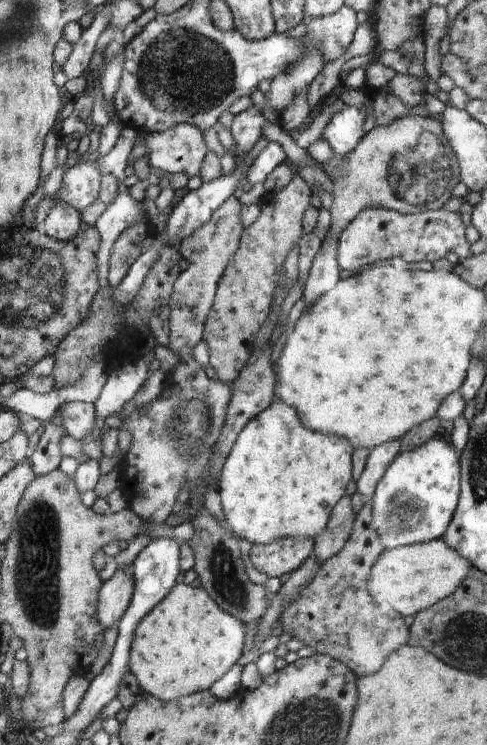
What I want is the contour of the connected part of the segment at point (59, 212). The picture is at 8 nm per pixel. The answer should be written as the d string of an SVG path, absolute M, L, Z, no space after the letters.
M60 201L49 210L41 227L43 232L50 237L64 242L81 231L82 221L80 212L72 205Z

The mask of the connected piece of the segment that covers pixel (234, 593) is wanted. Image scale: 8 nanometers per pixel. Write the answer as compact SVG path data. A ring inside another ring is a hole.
M206 508L194 517L192 524L195 535L187 543L193 552L193 569L201 587L224 612L234 615L246 626L259 620L260 616L266 614L266 589L264 585L249 579L240 554L244 542L224 530Z

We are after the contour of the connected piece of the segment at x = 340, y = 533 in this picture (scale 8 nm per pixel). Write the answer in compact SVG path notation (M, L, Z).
M345 495L337 502L324 532L314 539L314 542L317 542L314 552L320 564L342 550L352 536L355 520L356 514L352 511L350 497Z

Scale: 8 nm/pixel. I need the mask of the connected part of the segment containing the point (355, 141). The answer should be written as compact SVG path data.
M345 106L330 119L324 129L323 137L337 155L346 156L352 153L362 141L365 114L366 107Z

